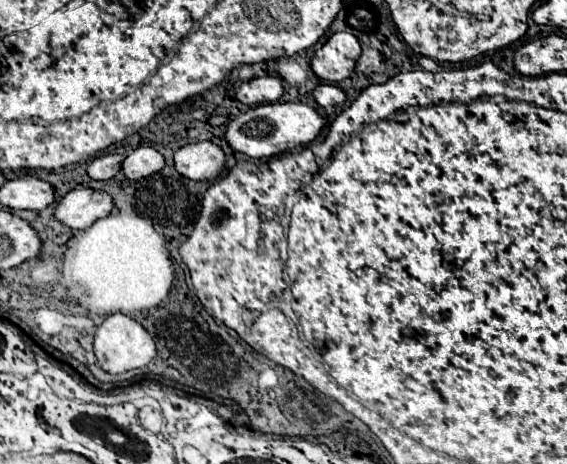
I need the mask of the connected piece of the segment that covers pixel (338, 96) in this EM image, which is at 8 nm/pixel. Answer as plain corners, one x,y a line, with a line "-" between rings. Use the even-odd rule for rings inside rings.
324,83
320,87
316,87
314,91
314,99
318,101
320,107
328,107
328,105
342,105
346,101
346,93
330,83

